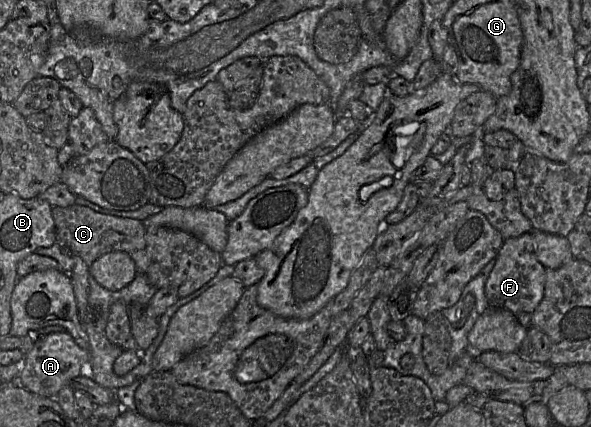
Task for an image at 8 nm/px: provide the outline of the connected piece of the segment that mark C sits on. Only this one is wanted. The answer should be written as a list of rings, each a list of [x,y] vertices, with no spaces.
[[[83,205],[69,207],[52,207],[52,216],[55,223],[57,241],[72,255],[80,256],[89,267],[101,256],[123,251],[134,260],[138,274],[145,274],[149,266],[147,255],[146,232],[144,222],[103,214]]]

